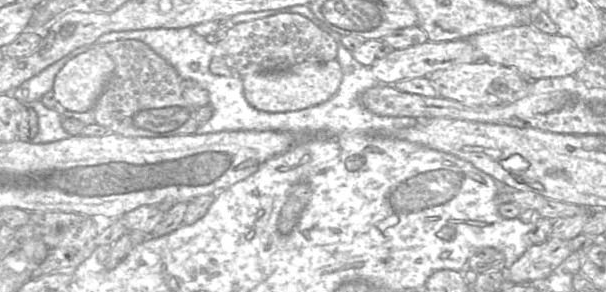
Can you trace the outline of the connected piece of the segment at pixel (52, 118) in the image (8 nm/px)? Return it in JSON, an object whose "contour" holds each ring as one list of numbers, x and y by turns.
{"contour":[[41,100,23,103,33,108,38,115,38,133,31,141,34,144,55,142,70,137,62,126,63,116,56,109,49,109]]}

